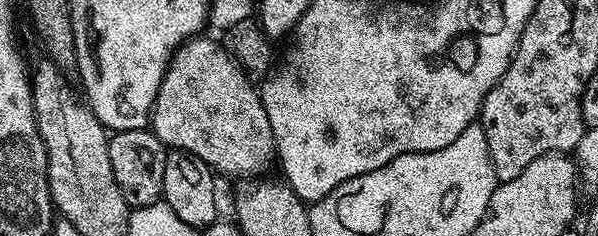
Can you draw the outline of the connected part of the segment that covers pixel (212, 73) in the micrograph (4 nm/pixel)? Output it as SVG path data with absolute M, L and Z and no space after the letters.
M191 37L174 51L160 81L154 108L150 110L149 130L166 148L187 151L200 157L200 161L207 163L210 170L219 176L235 175L238 181L265 176L269 172L266 170L270 162L275 162L276 152L272 125L268 125L268 113L264 113L259 88L251 82L237 60L229 55L217 38L202 38Z

